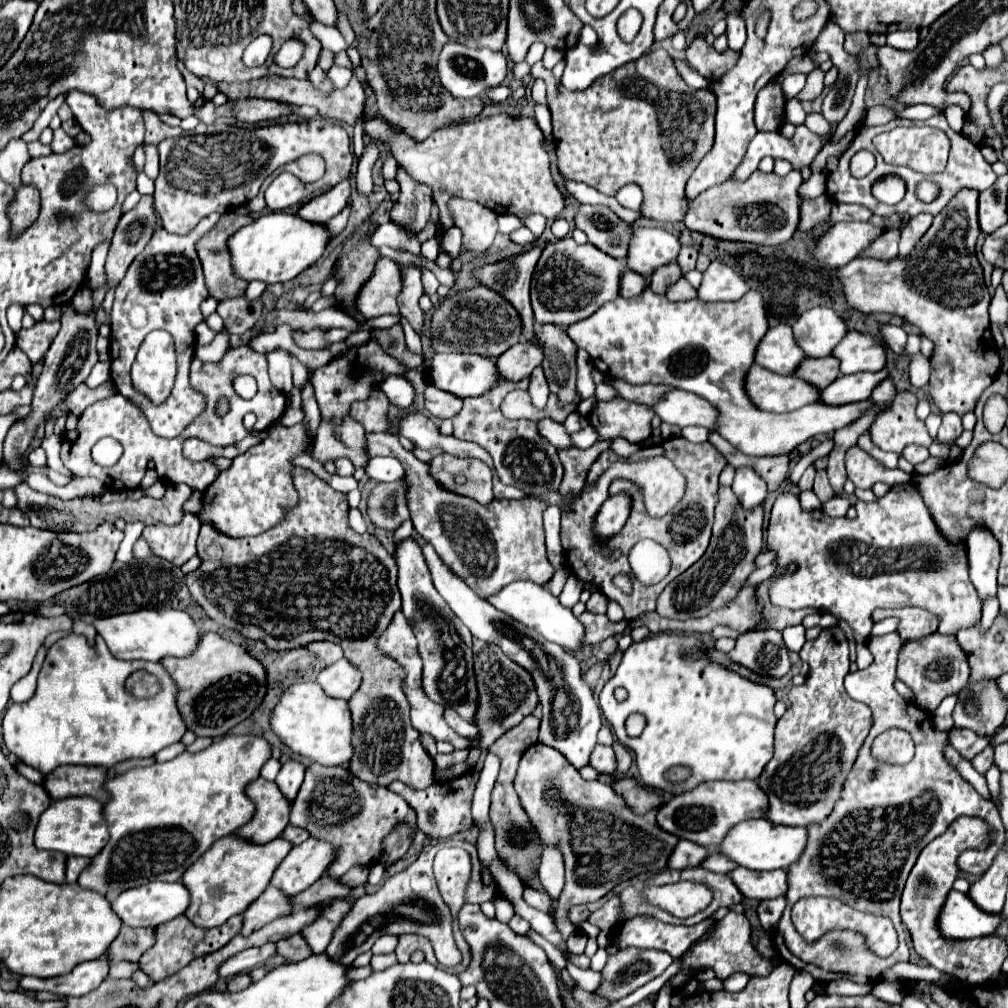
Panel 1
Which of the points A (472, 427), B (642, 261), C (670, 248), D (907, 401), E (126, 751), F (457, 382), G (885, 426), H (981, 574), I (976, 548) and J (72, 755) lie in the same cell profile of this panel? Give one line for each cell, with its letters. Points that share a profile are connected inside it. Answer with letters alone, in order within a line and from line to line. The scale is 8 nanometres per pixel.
A
B C
D G
E J
F
H I

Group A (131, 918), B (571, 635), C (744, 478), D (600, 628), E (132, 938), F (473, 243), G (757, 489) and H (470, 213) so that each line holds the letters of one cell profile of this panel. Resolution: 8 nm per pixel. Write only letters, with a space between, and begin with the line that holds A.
A
B
C G
D
E
F H

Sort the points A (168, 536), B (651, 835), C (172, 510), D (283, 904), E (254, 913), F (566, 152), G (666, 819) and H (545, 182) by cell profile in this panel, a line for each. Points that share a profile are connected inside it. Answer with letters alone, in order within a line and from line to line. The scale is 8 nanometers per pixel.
A
B
C
D E
F
G
H

